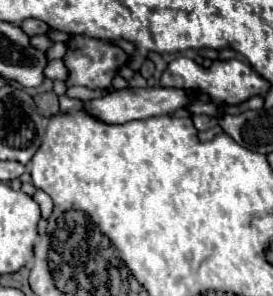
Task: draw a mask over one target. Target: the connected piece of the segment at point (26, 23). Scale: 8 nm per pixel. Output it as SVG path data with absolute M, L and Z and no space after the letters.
M27 18L21 22L21 28L29 34L29 36L37 36L37 34L47 34L49 32L49 26L41 20L35 20L35 18Z

